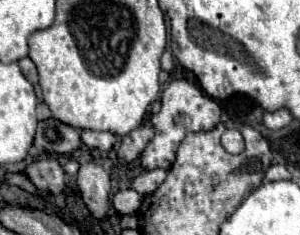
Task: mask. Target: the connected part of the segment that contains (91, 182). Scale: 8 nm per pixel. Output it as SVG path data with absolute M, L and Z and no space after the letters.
M83 163L77 171L77 187L89 211L103 219L109 207L109 173L99 163Z

